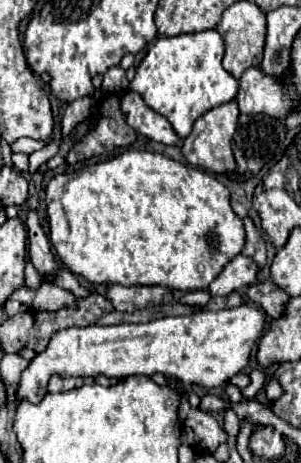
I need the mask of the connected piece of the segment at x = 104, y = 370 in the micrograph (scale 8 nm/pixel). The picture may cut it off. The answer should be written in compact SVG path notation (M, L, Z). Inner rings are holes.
M241 305L235 309L221 309L221 311L199 311L195 315L185 317L163 317L149 323L121 323L121 325L87 325L87 327L69 327L53 333L49 339L49 345L45 351L37 353L29 367L21 373L17 399L27 399L29 403L41 401L47 393L47 383L51 375L59 377L131 377L131 375L153 375L163 373L167 377L175 377L183 383L197 383L203 387L219 387L227 379L231 379L235 373L239 373L249 359L249 353L257 341L257 337L263 333L265 327L265 313L251 305Z

